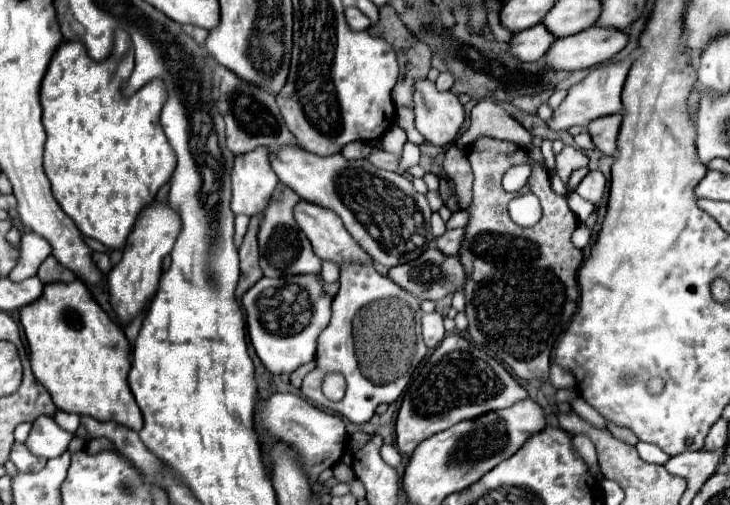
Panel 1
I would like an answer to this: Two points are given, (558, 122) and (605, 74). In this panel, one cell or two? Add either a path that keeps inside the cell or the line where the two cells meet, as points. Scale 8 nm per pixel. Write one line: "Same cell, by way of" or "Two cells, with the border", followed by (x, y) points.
Same cell, by way of (570, 113), (595, 77)

